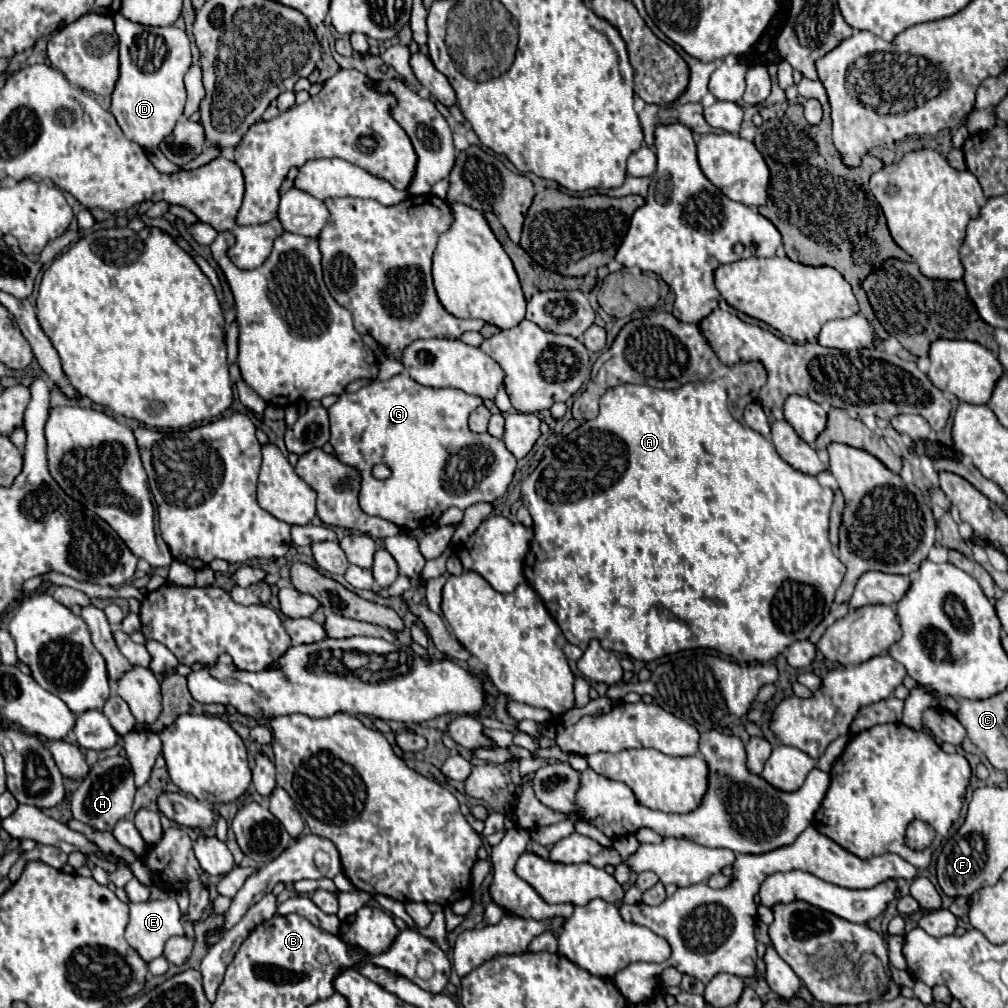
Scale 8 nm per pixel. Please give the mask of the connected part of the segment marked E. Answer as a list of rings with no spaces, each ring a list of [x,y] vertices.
[[[174,898],[130,904],[126,940],[144,962],[162,956],[164,944],[172,934],[186,934]]]

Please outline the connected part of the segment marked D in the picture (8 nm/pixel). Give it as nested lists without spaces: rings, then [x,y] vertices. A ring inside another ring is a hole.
[[[122,14],[114,16],[116,24],[116,34],[118,34],[118,46],[120,46],[120,78],[116,82],[116,88],[112,92],[112,106],[110,112],[114,114],[118,126],[122,128],[124,136],[140,146],[146,148],[158,148],[162,138],[166,138],[174,124],[180,120],[184,102],[186,102],[186,90],[184,90],[184,74],[192,64],[192,54],[190,54],[190,40],[186,30],[168,26],[166,28],[166,46],[168,52],[158,68],[148,66],[146,62],[146,50],[144,50],[144,40],[150,32],[150,28],[136,24]]]

